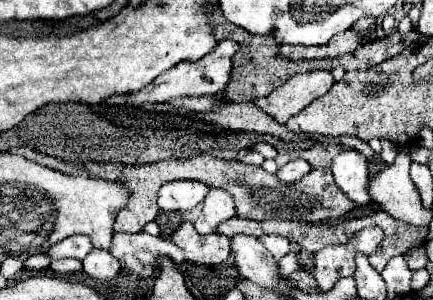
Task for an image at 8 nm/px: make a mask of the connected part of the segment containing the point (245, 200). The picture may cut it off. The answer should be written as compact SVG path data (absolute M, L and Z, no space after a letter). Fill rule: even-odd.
M43 153L29 155L27 159L41 163L43 167L55 169L65 175L83 175L83 177L101 177L107 181L119 181L129 187L131 191L131 207L123 207L115 215L115 231L127 231L127 233L139 233L145 223L153 221L159 213L157 205L157 193L163 183L177 181L177 179L197 179L205 183L207 187L219 187L233 195L237 217L243 219L297 219L305 223L321 223L329 219L339 219L345 213L349 213L355 203L343 195L343 191L335 185L335 179L331 175L331 169L313 169L309 175L305 175L301 181L295 183L283 183L275 175L263 171L257 165L247 165L241 161L225 161L211 155L197 155L191 159L167 159L147 165L115 165L115 163L67 163L59 161L55 157L47 157Z

